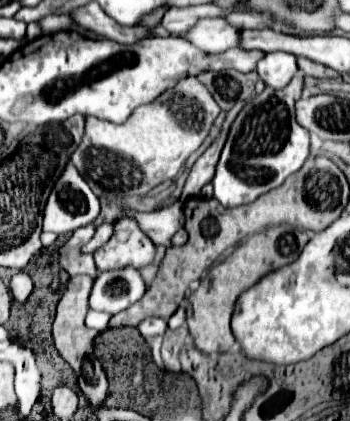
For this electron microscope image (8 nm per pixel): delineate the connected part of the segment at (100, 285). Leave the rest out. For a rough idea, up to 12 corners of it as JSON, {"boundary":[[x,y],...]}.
{"boundary":[[133,268],[97,276],[89,306],[119,314],[145,294]]}

